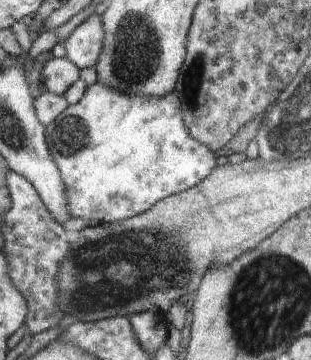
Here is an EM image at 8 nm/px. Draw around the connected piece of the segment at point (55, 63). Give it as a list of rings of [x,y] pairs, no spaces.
[[[54,57],[44,66],[41,74],[42,89],[64,95],[65,91],[79,80],[80,69],[69,59]]]

